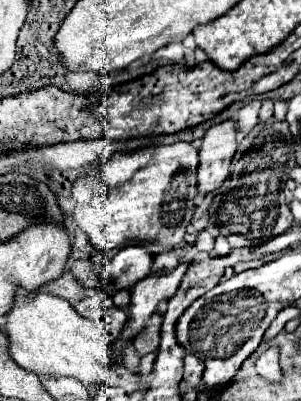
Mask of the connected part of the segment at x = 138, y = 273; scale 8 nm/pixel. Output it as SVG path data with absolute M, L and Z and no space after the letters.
M131 244L121 248L113 260L103 266L101 282L109 284L115 282L117 290L131 288L137 280L145 278L151 272L153 266L153 254L147 252L145 244Z

